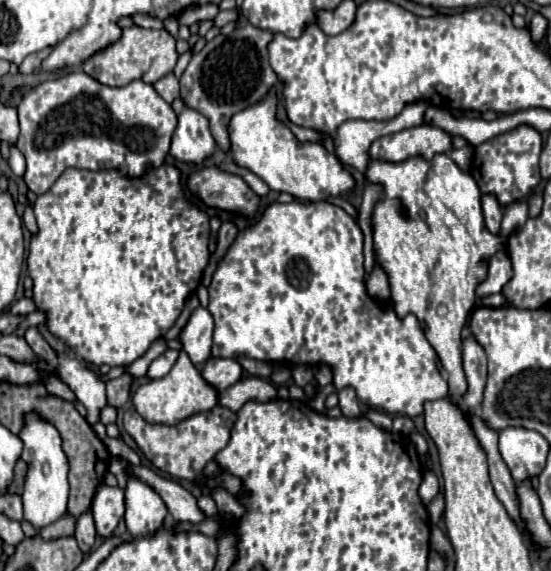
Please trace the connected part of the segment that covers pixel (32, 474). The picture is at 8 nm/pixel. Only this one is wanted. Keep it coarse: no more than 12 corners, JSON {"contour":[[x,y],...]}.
{"contour":[[24,414],[24,520],[64,516],[68,458],[60,432]]}

